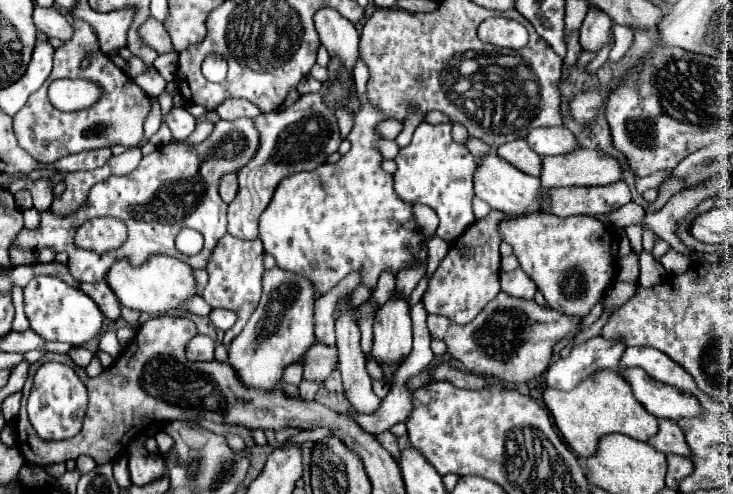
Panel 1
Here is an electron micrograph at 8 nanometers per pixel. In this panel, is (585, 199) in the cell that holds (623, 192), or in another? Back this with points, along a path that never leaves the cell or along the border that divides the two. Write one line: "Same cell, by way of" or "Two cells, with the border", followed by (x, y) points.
Same cell, by way of (593, 195)

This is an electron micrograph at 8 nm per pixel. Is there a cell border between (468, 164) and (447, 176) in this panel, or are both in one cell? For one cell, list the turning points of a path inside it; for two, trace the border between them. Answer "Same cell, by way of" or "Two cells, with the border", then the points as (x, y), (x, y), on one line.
Same cell, by way of (458, 170)

